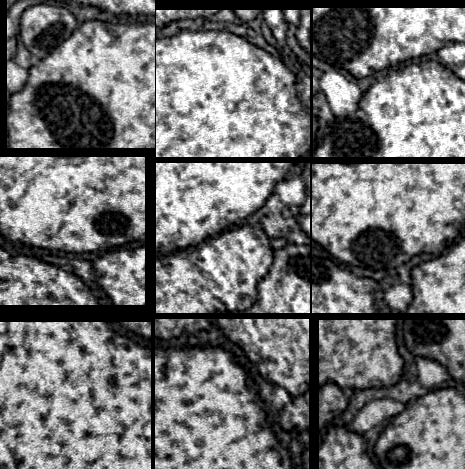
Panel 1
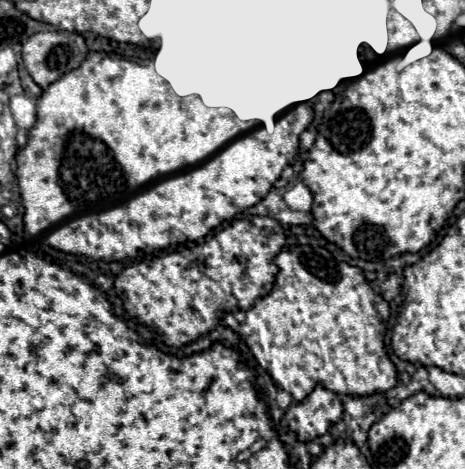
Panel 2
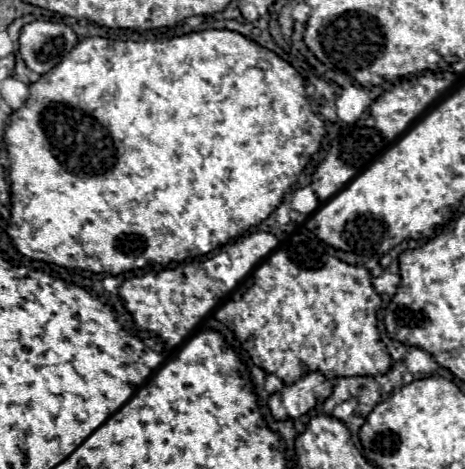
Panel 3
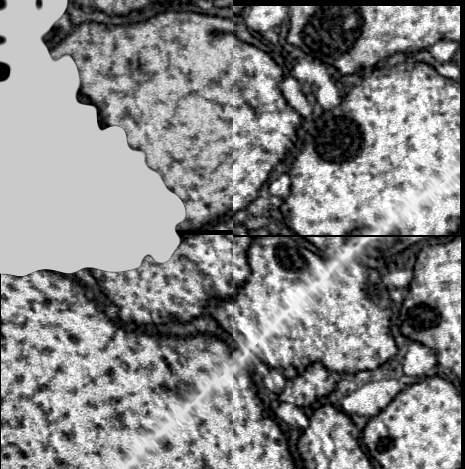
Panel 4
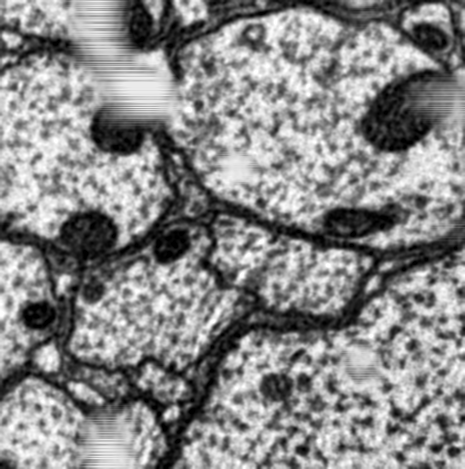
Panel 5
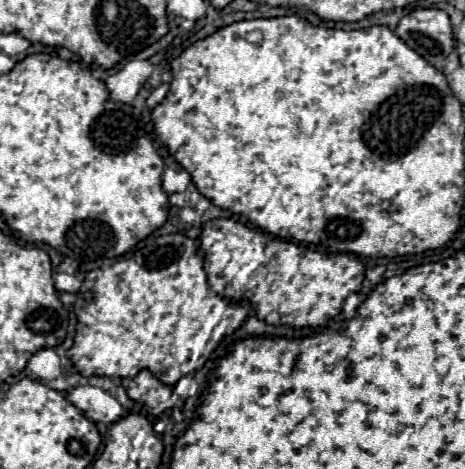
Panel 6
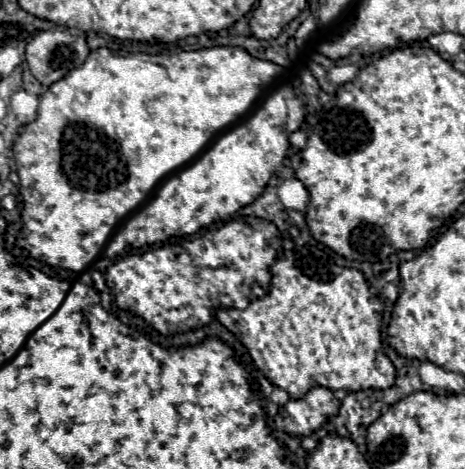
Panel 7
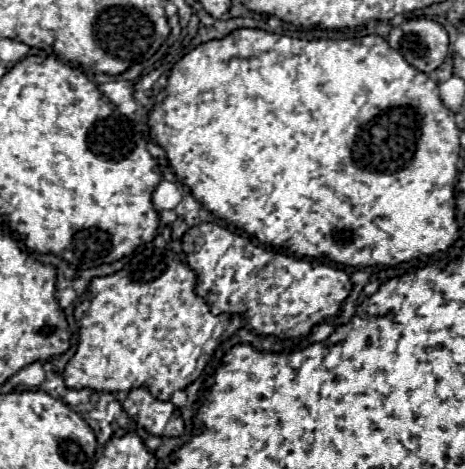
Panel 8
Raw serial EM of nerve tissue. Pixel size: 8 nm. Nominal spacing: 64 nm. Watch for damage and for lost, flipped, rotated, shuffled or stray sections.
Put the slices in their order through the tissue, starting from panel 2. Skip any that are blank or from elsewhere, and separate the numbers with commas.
2, 7, 8, 3, 1, 6, 4, 5

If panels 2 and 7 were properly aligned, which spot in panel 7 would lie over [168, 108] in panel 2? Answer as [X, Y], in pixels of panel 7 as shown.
[172, 105]

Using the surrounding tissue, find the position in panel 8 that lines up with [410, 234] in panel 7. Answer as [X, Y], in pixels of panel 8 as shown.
[47, 242]

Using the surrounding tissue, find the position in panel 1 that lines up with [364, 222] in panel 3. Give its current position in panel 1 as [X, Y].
[374, 238]

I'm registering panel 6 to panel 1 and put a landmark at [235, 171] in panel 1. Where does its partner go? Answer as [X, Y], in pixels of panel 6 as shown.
[229, 165]

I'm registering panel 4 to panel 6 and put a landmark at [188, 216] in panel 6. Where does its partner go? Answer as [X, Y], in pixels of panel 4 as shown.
[266, 225]

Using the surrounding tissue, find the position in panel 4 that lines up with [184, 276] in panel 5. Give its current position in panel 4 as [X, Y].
[271, 282]

